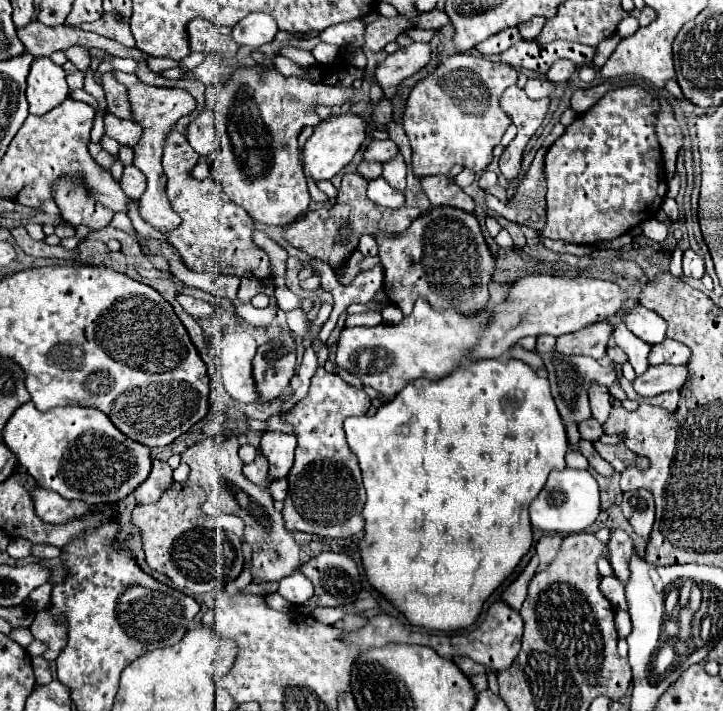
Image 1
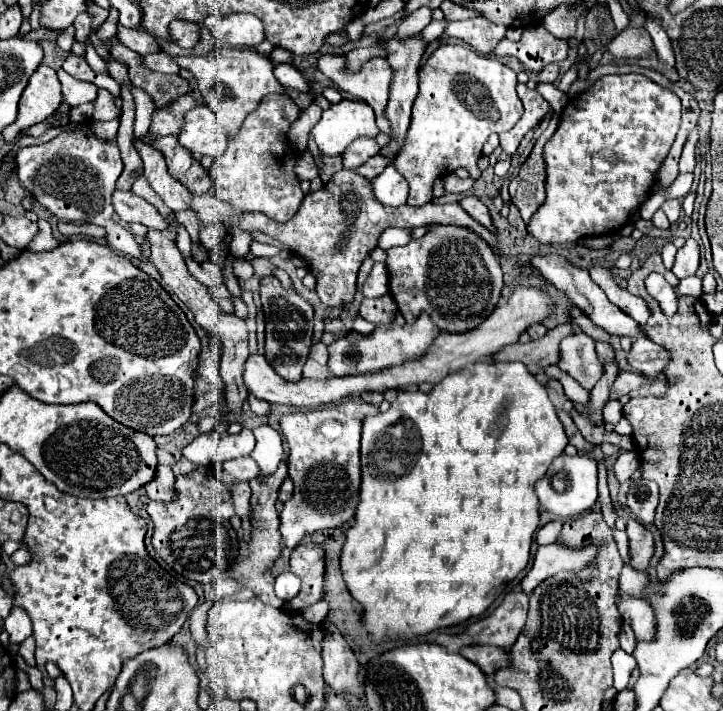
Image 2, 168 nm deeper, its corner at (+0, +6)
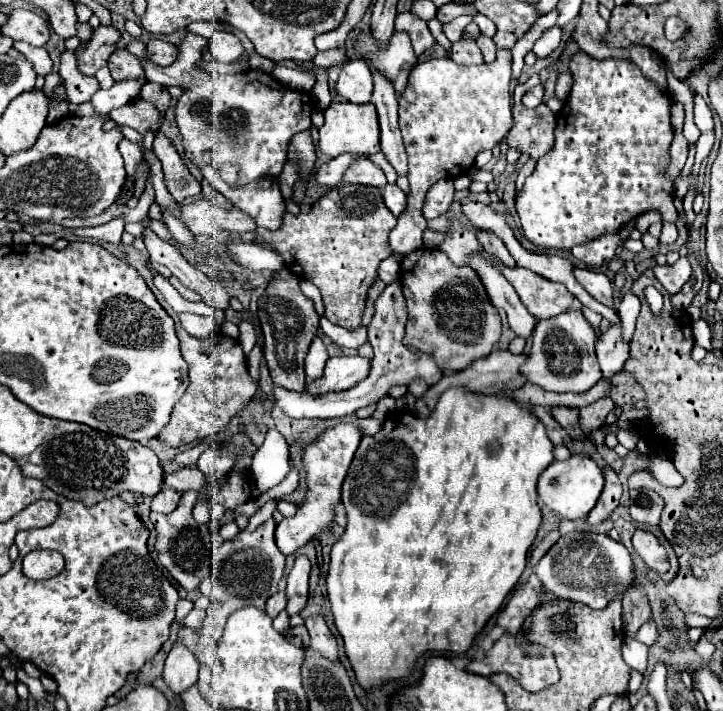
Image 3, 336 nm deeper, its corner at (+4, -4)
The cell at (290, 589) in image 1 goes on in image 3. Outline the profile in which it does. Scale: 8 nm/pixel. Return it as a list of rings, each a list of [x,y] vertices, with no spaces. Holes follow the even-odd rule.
[[[277,591],[277,593],[273,593],[273,595],[267,599],[265,613],[267,613],[269,617],[277,617],[285,607],[287,607],[287,595],[285,595],[283,591]]]

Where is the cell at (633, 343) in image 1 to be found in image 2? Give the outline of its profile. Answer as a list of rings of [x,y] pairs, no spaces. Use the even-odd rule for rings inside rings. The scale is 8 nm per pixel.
[[[531,255],[531,263],[541,271],[541,275],[545,279],[549,279],[559,291],[563,291],[579,309],[583,309],[583,313],[593,321],[597,323],[599,327],[603,327],[607,333],[617,333],[619,337],[623,335],[629,335],[629,337],[637,337],[639,329],[637,329],[637,323],[623,311],[619,311],[607,297],[605,293],[591,281],[587,269],[581,269],[581,267],[575,267],[571,265],[563,255]]]

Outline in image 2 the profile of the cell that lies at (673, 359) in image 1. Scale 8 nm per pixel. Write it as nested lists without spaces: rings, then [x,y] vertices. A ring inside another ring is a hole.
[[[639,335],[633,341],[631,351],[627,353],[627,363],[643,375],[659,375],[665,369],[667,361],[669,361],[667,349],[649,341],[645,335]]]

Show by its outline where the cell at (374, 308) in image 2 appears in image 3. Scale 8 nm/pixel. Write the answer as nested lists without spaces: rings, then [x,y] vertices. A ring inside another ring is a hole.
[[[395,281],[395,283],[387,285],[385,291],[375,301],[375,315],[373,315],[371,323],[367,325],[369,343],[375,351],[371,375],[367,379],[359,381],[351,389],[337,391],[337,393],[325,393],[325,395],[311,395],[307,391],[297,393],[297,391],[289,391],[283,387],[273,387],[273,403],[287,417],[293,417],[293,419],[331,419],[331,417],[353,415],[361,407],[379,403],[383,397],[389,395],[389,389],[393,385],[409,385],[411,381],[417,381],[417,379],[423,379],[427,385],[435,385],[443,377],[443,369],[435,363],[435,359],[431,355],[425,355],[419,351],[414,353],[403,345],[406,323],[407,309],[403,307],[403,291],[399,291],[399,281]]]

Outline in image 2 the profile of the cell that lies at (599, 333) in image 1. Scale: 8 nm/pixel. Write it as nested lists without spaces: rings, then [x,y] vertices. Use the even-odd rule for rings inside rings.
[[[563,323],[537,341],[529,341],[527,345],[517,341],[513,345],[499,349],[493,357],[487,357],[485,361],[521,361],[533,375],[537,375],[537,371],[545,369],[547,365],[555,365],[559,361],[559,341],[569,333],[571,325]]]

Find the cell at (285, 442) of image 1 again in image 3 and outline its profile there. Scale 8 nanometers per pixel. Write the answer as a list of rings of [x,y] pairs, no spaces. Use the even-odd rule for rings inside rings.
[[[265,521],[253,533],[241,531],[235,539],[225,541],[223,551],[221,551],[221,547],[215,549],[215,553],[213,553],[215,587],[211,593],[211,605],[207,609],[203,633],[197,635],[189,627],[179,629],[179,641],[183,641],[199,657],[199,661],[205,661],[205,663],[213,661],[213,645],[221,637],[223,625],[233,611],[249,607],[249,605],[263,611],[265,601],[277,591],[277,583],[279,583],[279,579],[283,575],[283,567],[285,567],[285,555],[277,549],[273,531],[275,531],[275,521]]]

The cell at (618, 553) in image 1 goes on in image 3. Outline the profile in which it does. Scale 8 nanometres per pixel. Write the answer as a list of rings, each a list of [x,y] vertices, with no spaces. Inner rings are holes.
[[[637,529],[633,533],[633,549],[649,569],[653,569],[657,573],[665,573],[669,569],[665,549],[659,545],[659,541],[657,541],[657,537],[653,533]]]

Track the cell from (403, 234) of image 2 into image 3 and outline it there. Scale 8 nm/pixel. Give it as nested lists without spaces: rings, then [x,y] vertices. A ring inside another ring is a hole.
[[[497,49],[497,57],[491,63],[465,67],[457,65],[451,59],[429,59],[425,63],[417,63],[409,75],[407,91],[399,97],[399,127],[407,151],[407,179],[409,179],[409,193],[407,193],[407,207],[399,215],[397,227],[389,233],[389,245],[393,255],[407,255],[407,251],[421,249],[421,235],[427,227],[423,217],[423,203],[425,195],[431,185],[439,179],[453,179],[463,173],[469,173],[475,165],[475,157],[483,149],[493,149],[511,129],[513,129],[513,113],[511,113],[511,49]]]

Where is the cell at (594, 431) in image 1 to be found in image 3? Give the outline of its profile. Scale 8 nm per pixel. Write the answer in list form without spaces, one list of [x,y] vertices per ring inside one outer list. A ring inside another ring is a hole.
[[[611,327],[597,341],[597,361],[605,379],[623,371],[625,361],[629,359],[629,347],[621,339],[621,327]]]

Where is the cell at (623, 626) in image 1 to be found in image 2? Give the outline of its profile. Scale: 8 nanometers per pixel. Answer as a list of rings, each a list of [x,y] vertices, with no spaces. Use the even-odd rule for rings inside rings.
[[[623,625],[623,629],[621,629],[621,649],[631,655],[635,651],[635,645],[637,645],[637,641],[633,637],[633,629],[629,625]]]

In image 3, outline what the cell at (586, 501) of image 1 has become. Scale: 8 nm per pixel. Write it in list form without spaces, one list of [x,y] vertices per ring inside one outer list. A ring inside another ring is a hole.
[[[569,457],[567,461],[553,461],[541,475],[537,483],[537,493],[541,501],[555,511],[561,519],[585,519],[589,511],[595,507],[601,489],[603,489],[603,473],[597,463],[589,457]]]

